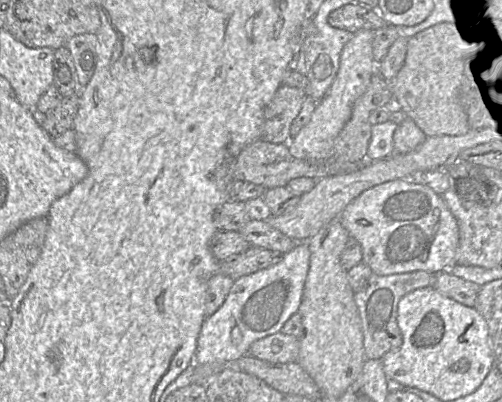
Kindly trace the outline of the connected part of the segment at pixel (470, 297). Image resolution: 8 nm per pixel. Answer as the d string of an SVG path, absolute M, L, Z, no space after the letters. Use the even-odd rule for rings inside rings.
M449 271L437 274L433 287L446 297L449 297L465 306L474 307L481 286L455 276Z

